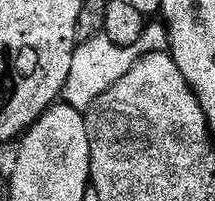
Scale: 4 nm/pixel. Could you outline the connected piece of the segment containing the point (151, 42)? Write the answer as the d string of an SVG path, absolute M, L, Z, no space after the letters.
M159 21L148 22L147 28L143 30L141 37L132 47L113 45L113 41L109 41L102 33L95 35L92 39L82 40L73 53L73 65L69 69L69 81L65 81L62 102L82 113L90 111L92 105L106 91L113 89L113 85L117 85L117 81L121 81L121 77L125 77L125 73L133 69L137 60L155 51L167 51L168 47L167 28Z

